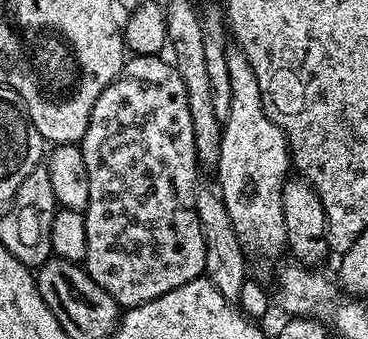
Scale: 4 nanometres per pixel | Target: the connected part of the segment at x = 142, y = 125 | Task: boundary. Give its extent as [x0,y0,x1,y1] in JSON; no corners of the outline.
[81,54,205,308]

